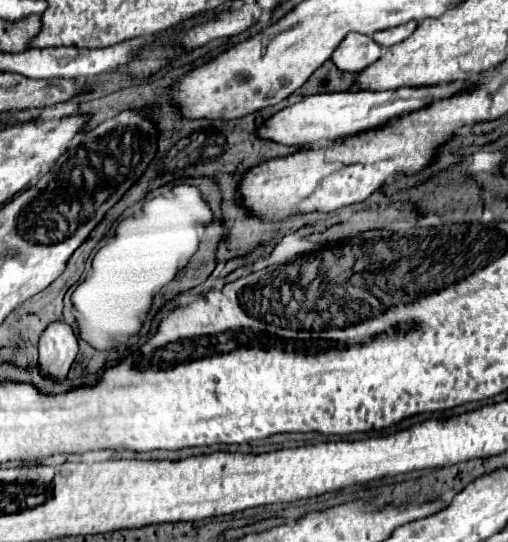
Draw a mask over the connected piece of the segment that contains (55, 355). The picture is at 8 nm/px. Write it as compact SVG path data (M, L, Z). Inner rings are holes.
M54 321L40 335L38 351L42 373L52 377L66 377L78 353L78 337L68 323Z

